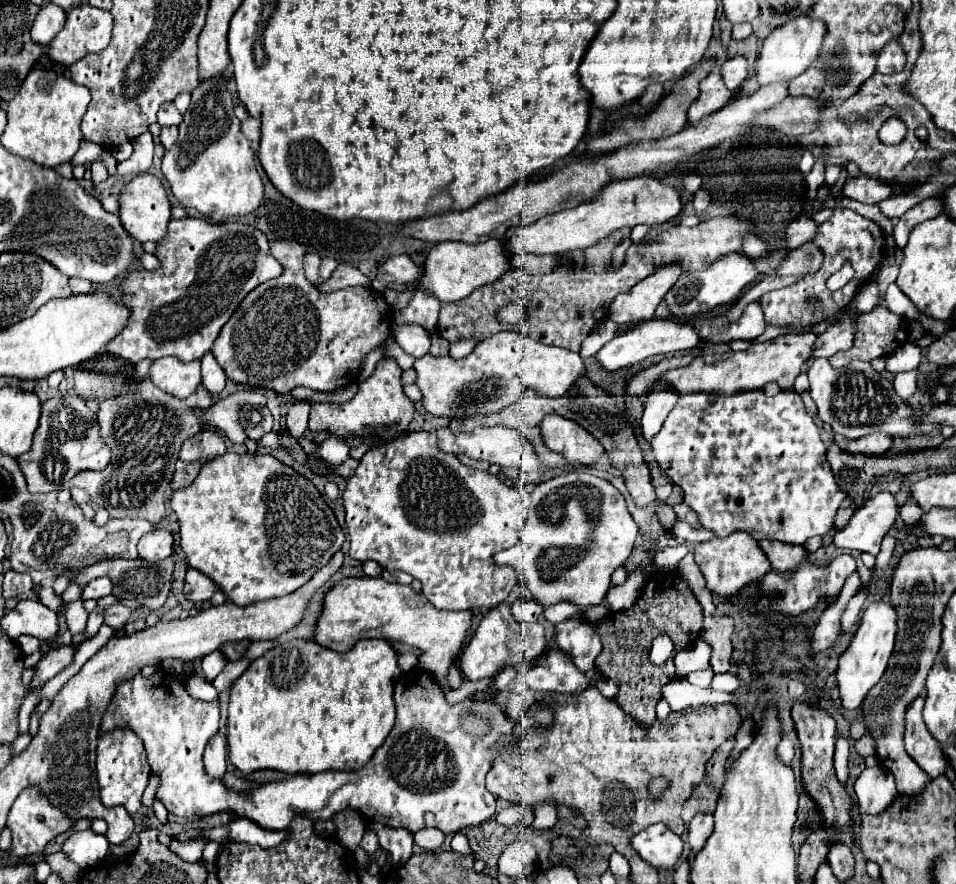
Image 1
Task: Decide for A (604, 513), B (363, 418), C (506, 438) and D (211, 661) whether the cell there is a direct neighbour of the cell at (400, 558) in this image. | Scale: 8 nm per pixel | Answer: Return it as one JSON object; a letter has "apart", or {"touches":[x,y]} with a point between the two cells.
{"A":{"touches":[512,545]},"B":{"touches":[394,438]},"C":{"touches":[441,448]},"D":"apart"}

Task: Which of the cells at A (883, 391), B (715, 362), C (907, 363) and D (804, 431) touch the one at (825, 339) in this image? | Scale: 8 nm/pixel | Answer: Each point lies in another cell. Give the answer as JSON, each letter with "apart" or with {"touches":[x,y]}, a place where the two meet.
{"A":{"touches":[821,357]},"B":{"touches":[813,347]},"C":"apart","D":"apart"}

